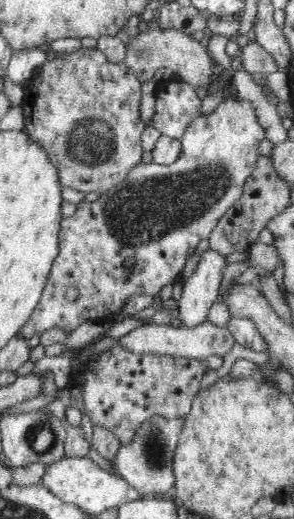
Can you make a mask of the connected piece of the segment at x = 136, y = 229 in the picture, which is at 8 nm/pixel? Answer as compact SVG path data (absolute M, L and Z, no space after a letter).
M223 99L223 103L219 103L217 111L207 115L207 117L199 117L194 120L181 138L180 147L181 151L177 161L173 164L157 164L157 163L139 163L133 169L130 169L127 177L121 182L117 182L111 189L100 194L96 201L82 201L77 205L77 211L72 217L62 219L61 230L58 231L58 254L53 261L49 277L43 287L39 302L35 306L33 313L31 313L27 323L18 331L18 335L21 335L25 339L30 339L34 335L41 335L49 329L61 329L65 333L71 333L73 329L77 329L81 323L85 321L99 321L108 319L112 312L121 311L122 306L131 295L152 295L161 291L165 285L175 284L182 275L182 269L186 259L195 251L199 241L208 240L213 229L218 225L218 222L225 216L227 209L231 207L242 195L243 185L245 185L245 179L249 177L257 165L257 159L259 159L259 146L257 143L261 139L265 139L265 130L259 125L257 120L257 114L255 114L255 108L251 106L249 101L241 101L241 99Z

